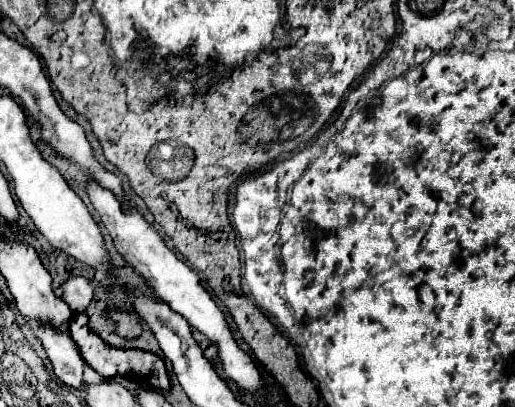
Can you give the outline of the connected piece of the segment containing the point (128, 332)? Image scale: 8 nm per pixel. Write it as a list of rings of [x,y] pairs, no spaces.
[[[113,313],[111,319],[117,321],[117,333],[121,337],[137,337],[137,335],[141,335],[141,325],[135,319],[135,315],[129,315],[129,313]]]

